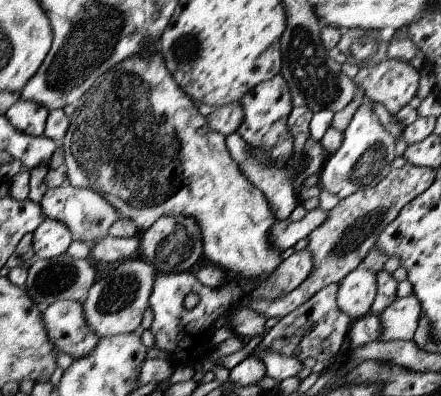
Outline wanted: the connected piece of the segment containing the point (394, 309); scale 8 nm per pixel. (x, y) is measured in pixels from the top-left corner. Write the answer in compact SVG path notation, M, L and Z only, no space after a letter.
M414 293L395 299L387 309L383 309L383 313L377 315L383 327L379 341L413 340L421 310L421 303Z

